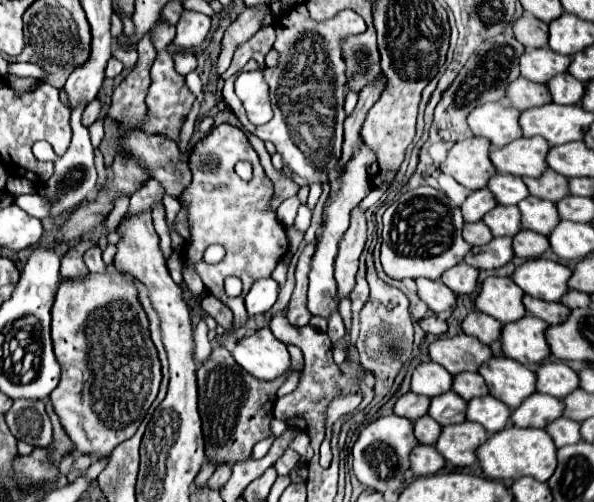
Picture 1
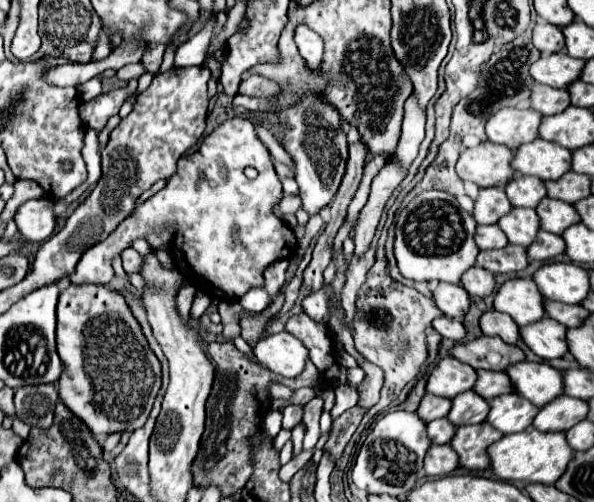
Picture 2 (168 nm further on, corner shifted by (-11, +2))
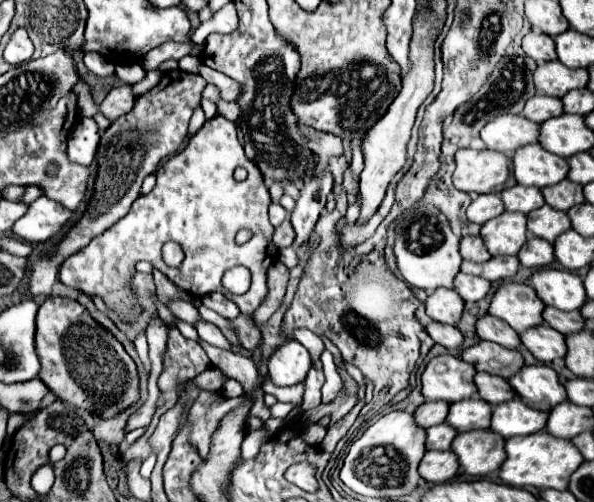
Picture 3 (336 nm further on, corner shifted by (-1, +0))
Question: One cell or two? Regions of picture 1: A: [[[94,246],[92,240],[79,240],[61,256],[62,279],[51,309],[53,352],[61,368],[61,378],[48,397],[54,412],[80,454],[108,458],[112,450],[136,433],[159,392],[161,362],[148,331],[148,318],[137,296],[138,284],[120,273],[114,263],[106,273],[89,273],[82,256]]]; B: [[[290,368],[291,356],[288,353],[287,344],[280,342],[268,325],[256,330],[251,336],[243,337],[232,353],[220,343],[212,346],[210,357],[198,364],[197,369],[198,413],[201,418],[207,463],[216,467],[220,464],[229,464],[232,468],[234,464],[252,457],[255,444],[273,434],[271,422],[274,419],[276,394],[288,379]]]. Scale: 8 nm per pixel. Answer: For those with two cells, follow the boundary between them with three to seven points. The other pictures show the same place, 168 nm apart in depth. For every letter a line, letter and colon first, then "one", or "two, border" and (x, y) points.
A: two, border (89, 274), (82, 278), (62, 280)
B: two, border (231, 353), (233, 359), (245, 371), (260, 379), (273, 379), (288, 373)

